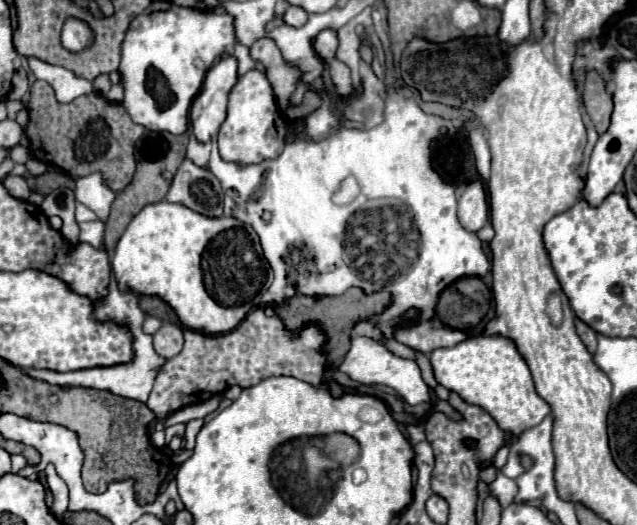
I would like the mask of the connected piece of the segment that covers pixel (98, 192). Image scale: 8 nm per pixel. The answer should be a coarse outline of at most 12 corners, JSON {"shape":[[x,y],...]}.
{"shape":[[97,172],[75,180],[77,202],[107,220],[117,196]]}

